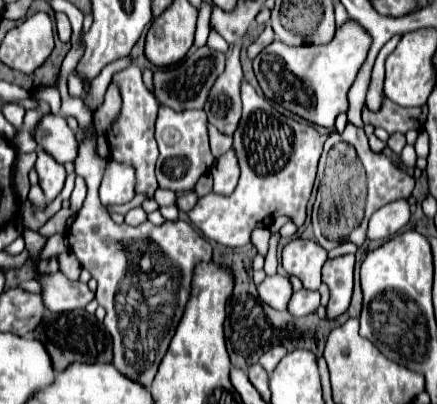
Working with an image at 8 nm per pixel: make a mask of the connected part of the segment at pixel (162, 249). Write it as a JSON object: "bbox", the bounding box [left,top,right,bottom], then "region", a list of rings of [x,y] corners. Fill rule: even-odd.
{"bbox":[68,179,212,387],"region":[[[88,179],[86,185],[88,197],[68,229],[68,243],[82,267],[98,281],[98,303],[106,309],[104,325],[114,341],[114,367],[148,387],[184,313],[192,269],[196,263],[212,259],[212,247],[186,221],[164,221],[162,225],[144,221],[138,227],[116,225],[98,199],[100,181]],[[164,259],[174,263],[174,273],[156,267],[156,261],[164,263]]]}

